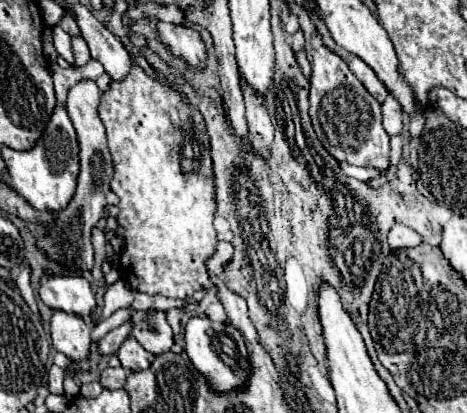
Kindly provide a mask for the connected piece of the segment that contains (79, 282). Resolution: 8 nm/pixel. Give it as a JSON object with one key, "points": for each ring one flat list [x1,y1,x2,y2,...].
{"points":[[45,276,39,296,51,310,77,314,81,318,91,316,97,306,95,294,83,276]]}

